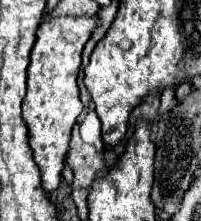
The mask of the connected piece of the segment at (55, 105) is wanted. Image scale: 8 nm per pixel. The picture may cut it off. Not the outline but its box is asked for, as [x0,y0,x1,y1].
[23,17,97,193]

